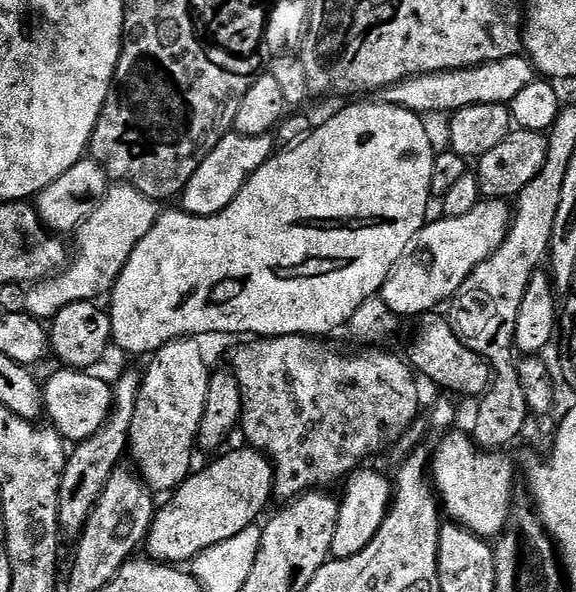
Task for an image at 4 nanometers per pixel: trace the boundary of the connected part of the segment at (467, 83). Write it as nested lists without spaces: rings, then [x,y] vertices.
[[[518,55],[515,57],[508,57],[502,61],[496,61],[495,63],[489,63],[487,65],[477,65],[474,69],[453,69],[446,73],[426,73],[424,77],[411,77],[408,81],[401,81],[398,85],[393,85],[390,89],[384,90],[383,97],[388,104],[397,105],[400,109],[409,109],[412,113],[418,115],[426,115],[425,113],[445,113],[444,115],[452,115],[457,110],[463,107],[475,107],[476,105],[503,105],[508,106],[511,99],[515,99],[515,95],[519,95],[519,91],[523,91],[523,87],[527,87],[532,81],[535,80],[535,70],[528,60],[524,56]]]

